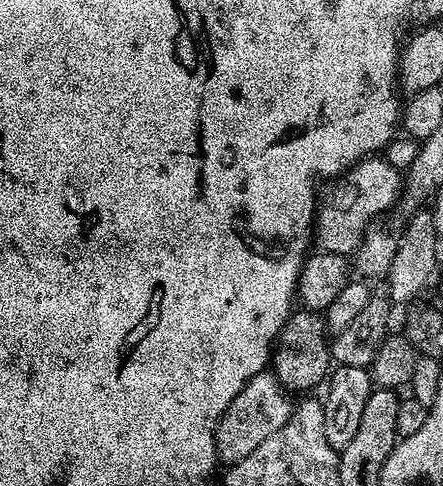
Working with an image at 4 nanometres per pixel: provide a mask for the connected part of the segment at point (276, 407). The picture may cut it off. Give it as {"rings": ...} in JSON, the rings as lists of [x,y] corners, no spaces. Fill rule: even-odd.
{"rings":[[[265,370],[254,374],[250,382],[242,386],[242,390],[230,402],[230,406],[220,416],[216,423],[216,455],[221,461],[235,462],[246,458],[270,434],[274,434],[292,417],[294,400],[281,386],[275,371]]]}

